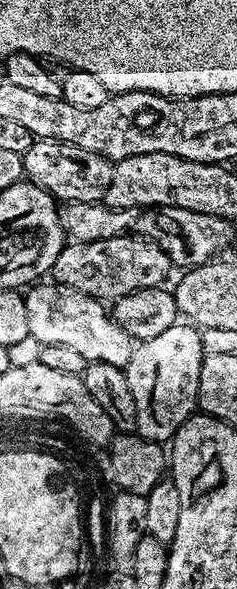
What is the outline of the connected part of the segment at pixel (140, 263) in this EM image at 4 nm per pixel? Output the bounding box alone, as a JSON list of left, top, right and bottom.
[50,236,173,300]

